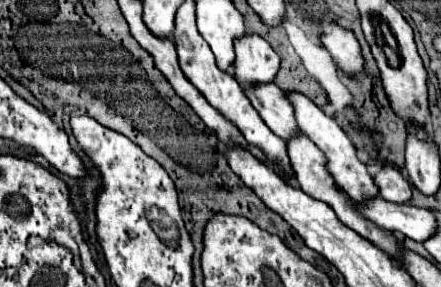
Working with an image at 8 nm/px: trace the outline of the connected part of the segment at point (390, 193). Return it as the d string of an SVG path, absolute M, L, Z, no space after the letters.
M383 166L375 176L375 186L379 188L379 196L387 202L403 204L411 198L411 184L401 176L395 166Z

